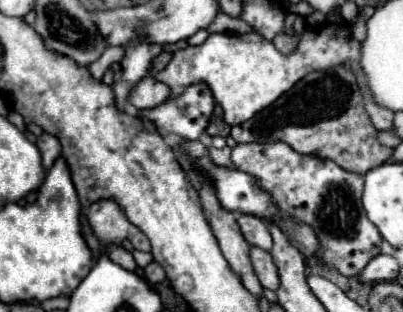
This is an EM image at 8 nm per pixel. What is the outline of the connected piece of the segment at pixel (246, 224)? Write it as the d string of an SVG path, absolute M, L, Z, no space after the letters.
M240 215L238 225L250 245L258 245L260 249L266 249L266 251L272 249L272 237L262 219L258 219L256 215Z

